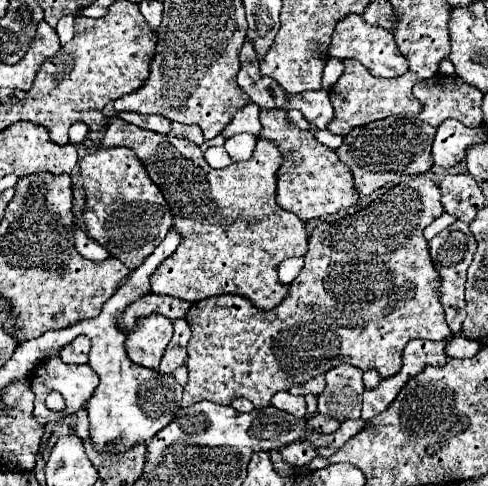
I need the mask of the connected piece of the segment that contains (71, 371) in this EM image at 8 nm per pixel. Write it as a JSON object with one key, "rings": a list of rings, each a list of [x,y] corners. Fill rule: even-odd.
{"rings":[[[58,356],[46,360],[44,364],[40,364],[34,372],[34,378],[32,378],[32,392],[36,394],[36,400],[34,400],[34,418],[40,422],[40,424],[48,424],[52,420],[58,420],[62,416],[68,416],[68,414],[74,414],[78,408],[86,406],[86,400],[92,396],[92,392],[96,390],[96,384],[98,384],[98,376],[96,372],[88,366],[88,364],[66,364],[62,362]],[[50,392],[60,392],[66,400],[66,408],[60,410],[60,412],[54,412],[50,408],[46,408],[46,396]]]}

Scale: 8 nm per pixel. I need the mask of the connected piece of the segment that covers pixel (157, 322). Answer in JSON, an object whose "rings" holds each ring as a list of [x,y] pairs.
{"rings":[[[154,312],[152,316],[144,316],[136,328],[128,334],[128,340],[126,340],[126,352],[128,352],[128,358],[138,364],[138,366],[144,366],[144,368],[150,368],[150,370],[158,370],[158,364],[162,360],[162,354],[168,346],[172,338],[172,320]]]}

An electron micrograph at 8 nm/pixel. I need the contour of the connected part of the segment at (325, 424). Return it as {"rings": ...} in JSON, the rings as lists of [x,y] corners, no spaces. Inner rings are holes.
{"rings":[[[322,414],[312,416],[312,418],[310,418],[310,424],[308,424],[308,428],[316,430],[316,432],[334,432],[338,426],[340,426],[340,424],[338,424],[336,420],[332,420],[332,418],[328,418],[328,416],[322,416]]]}

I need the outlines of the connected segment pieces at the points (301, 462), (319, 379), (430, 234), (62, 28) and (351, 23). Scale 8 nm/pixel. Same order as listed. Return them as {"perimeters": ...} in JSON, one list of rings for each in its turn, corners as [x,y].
{"perimeters":[[[[296,442],[296,444],[290,444],[290,446],[284,446],[280,448],[280,458],[296,468],[296,466],[306,466],[310,464],[310,460],[316,456],[316,450],[308,444],[308,442]]],[[[314,376],[312,380],[308,380],[306,384],[300,384],[300,386],[292,386],[288,392],[292,394],[300,394],[300,396],[306,396],[306,394],[320,394],[324,390],[324,376]]],[[[444,212],[442,216],[438,216],[438,218],[424,230],[424,238],[426,238],[426,240],[432,240],[438,232],[442,232],[444,228],[448,228],[448,224],[452,224],[452,222],[456,222],[456,218],[452,218],[450,214]]],[[[72,14],[62,16],[60,22],[58,22],[58,26],[56,26],[56,32],[58,32],[58,36],[60,36],[60,44],[70,42],[72,36],[74,36],[74,16],[72,16]]],[[[350,14],[344,20],[338,20],[328,52],[332,58],[338,58],[338,60],[346,60],[346,58],[358,60],[360,64],[364,64],[368,68],[368,72],[372,76],[394,78],[394,76],[400,76],[408,70],[408,60],[404,60],[404,56],[400,54],[392,32],[386,32],[380,26],[366,24],[364,18],[358,14]]]]}

